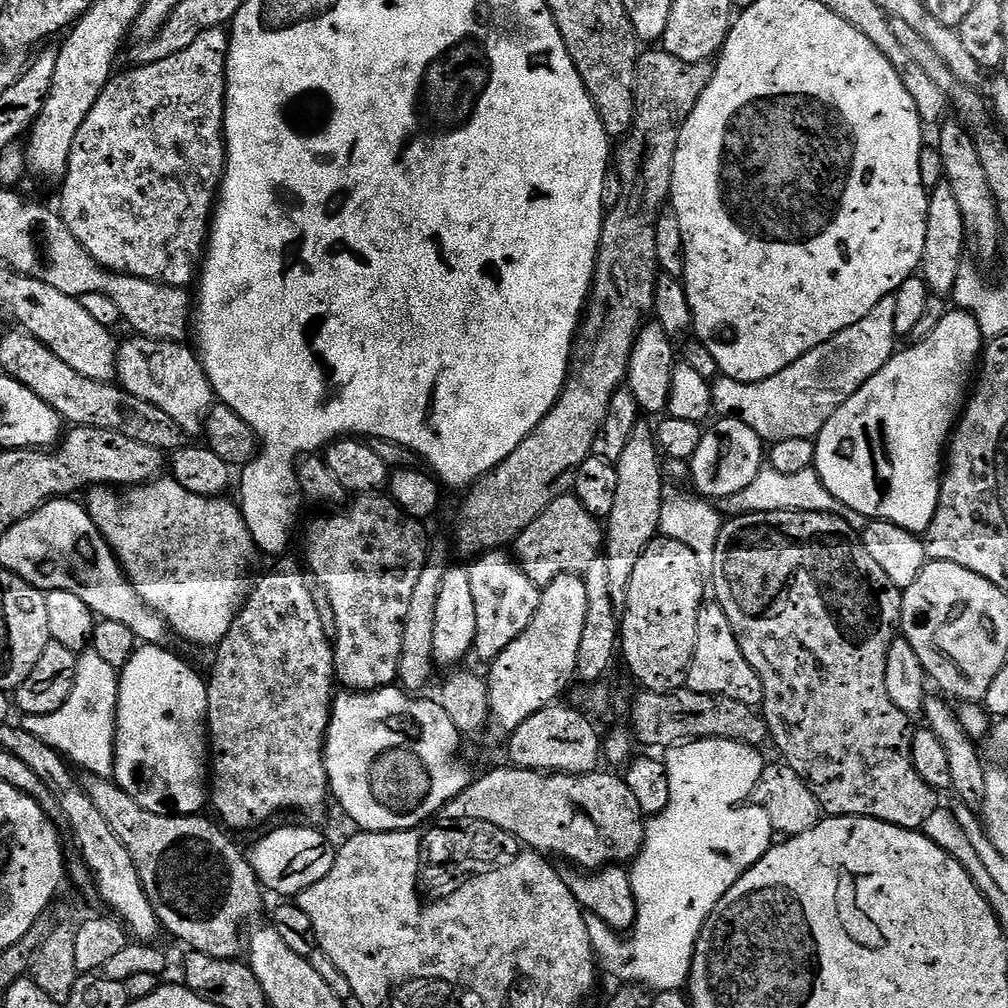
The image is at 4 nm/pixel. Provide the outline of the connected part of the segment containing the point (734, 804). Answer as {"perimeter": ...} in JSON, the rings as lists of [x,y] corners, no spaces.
{"perimeter":[[[689,740],[686,744],[678,744],[675,748],[667,749],[666,763],[670,778],[670,802],[666,806],[666,810],[662,810],[662,814],[653,816],[647,821],[644,829],[644,845],[640,847],[640,855],[636,857],[630,868],[634,898],[637,902],[636,924],[630,931],[632,940],[623,940],[626,938],[608,926],[600,917],[589,914],[584,917],[586,931],[590,934],[590,946],[594,950],[597,965],[603,973],[605,971],[608,975],[618,979],[619,983],[641,985],[657,993],[679,991],[687,985],[689,971],[692,969],[693,947],[680,948],[684,944],[684,939],[689,935],[688,944],[692,946],[698,942],[699,932],[704,929],[704,923],[710,918],[710,914],[716,909],[720,899],[727,894],[730,886],[734,886],[734,882],[738,882],[738,878],[742,878],[742,874],[746,874],[746,870],[753,868],[767,854],[768,849],[774,843],[772,823],[766,810],[748,804],[748,796],[754,790],[755,783],[758,782],[758,778],[766,767],[766,760],[763,760],[760,755],[761,753],[757,749],[751,748],[748,744],[739,744],[737,740]]]}

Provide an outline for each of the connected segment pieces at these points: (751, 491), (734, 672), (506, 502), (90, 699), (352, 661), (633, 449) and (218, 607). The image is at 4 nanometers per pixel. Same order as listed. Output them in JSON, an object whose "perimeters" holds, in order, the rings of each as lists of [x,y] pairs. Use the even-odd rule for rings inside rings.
{"perimeters":[[[[771,466],[761,468],[760,473],[746,486],[746,490],[738,490],[738,494],[727,497],[729,513],[745,516],[755,512],[829,512],[832,516],[842,518],[851,528],[863,529],[866,517],[850,510],[822,482],[822,478],[816,472],[815,467],[801,470],[799,474],[778,474]]],[[[706,602],[698,610],[698,638],[694,642],[686,686],[698,694],[734,698],[734,702],[742,702],[742,706],[755,709],[759,709],[764,703],[762,678],[758,678],[758,674],[754,674],[754,666],[746,662],[746,654],[742,654],[738,638],[734,638],[734,630],[730,630],[726,610],[722,610],[718,603]]],[[[657,48],[652,52],[644,51],[637,57],[636,64],[636,121],[632,127],[630,135],[623,137],[620,149],[614,152],[614,168],[620,174],[620,181],[624,187],[624,197],[618,202],[618,206],[614,206],[604,217],[604,225],[600,231],[600,250],[596,254],[596,275],[592,282],[592,290],[590,293],[591,301],[596,301],[596,312],[600,315],[600,329],[596,332],[596,337],[592,340],[592,349],[588,352],[588,357],[580,364],[580,369],[573,371],[569,375],[564,390],[560,394],[556,405],[550,409],[542,418],[542,422],[537,426],[531,434],[526,437],[515,450],[498,466],[494,466],[494,470],[490,470],[484,476],[481,476],[471,488],[463,493],[464,501],[460,504],[460,513],[456,516],[456,548],[462,555],[467,558],[475,558],[486,552],[494,552],[504,550],[509,547],[519,536],[522,530],[526,530],[526,526],[530,526],[530,522],[534,522],[538,518],[538,514],[542,514],[542,510],[546,510],[546,506],[550,506],[550,502],[557,500],[559,496],[566,496],[572,492],[572,483],[578,474],[578,466],[582,466],[582,462],[586,462],[586,458],[592,455],[592,447],[594,446],[594,438],[598,438],[598,430],[602,430],[602,422],[606,422],[606,414],[610,406],[610,398],[614,398],[614,394],[628,378],[628,367],[630,366],[630,354],[634,350],[634,342],[638,338],[640,329],[644,327],[649,319],[652,307],[654,306],[654,290],[656,289],[656,279],[661,276],[660,263],[658,262],[658,246],[654,246],[654,242],[658,239],[658,218],[665,211],[666,205],[670,200],[672,190],[672,167],[674,166],[674,154],[678,150],[678,138],[682,126],[686,126],[686,118],[690,118],[690,114],[694,114],[694,106],[698,106],[698,98],[702,98],[702,94],[706,90],[706,86],[710,86],[713,80],[713,70],[715,65],[711,61],[702,63],[686,63],[681,59],[674,58],[663,48]]],[[[85,650],[79,653],[76,661],[74,690],[70,690],[70,698],[66,698],[66,702],[62,702],[54,714],[24,716],[22,726],[30,730],[34,738],[42,738],[46,746],[58,750],[77,769],[84,768],[80,770],[87,775],[111,777],[116,771],[116,707],[119,689],[118,669],[109,666],[98,653]]],[[[360,494],[355,500],[356,504],[349,508],[333,516],[320,516],[309,526],[307,571],[318,592],[320,587],[321,594],[328,599],[328,608],[332,611],[330,628],[334,633],[339,687],[351,693],[377,692],[380,688],[393,687],[400,679],[402,630],[406,614],[410,614],[410,597],[418,587],[422,570],[430,563],[428,536],[424,533],[425,525],[407,516],[387,494]]],[[[638,430],[626,442],[622,458],[614,461],[618,470],[618,491],[614,497],[614,510],[610,510],[604,533],[602,558],[606,562],[606,575],[610,581],[610,598],[617,606],[626,602],[630,578],[642,558],[642,550],[660,535],[660,515],[666,495],[664,472],[660,469],[662,453],[656,447],[651,431]]],[[[157,478],[151,484],[136,486],[131,489],[129,496],[124,496],[121,500],[116,500],[116,496],[111,487],[96,486],[87,493],[86,507],[90,518],[94,522],[94,526],[98,526],[98,530],[104,536],[104,541],[112,548],[113,554],[116,555],[116,560],[124,570],[128,581],[134,586],[134,590],[138,592],[140,597],[146,602],[148,608],[153,608],[155,612],[168,623],[169,629],[173,633],[176,632],[188,644],[201,644],[202,647],[208,650],[215,649],[216,645],[222,642],[222,638],[230,630],[230,626],[238,618],[238,613],[250,591],[250,580],[248,584],[248,567],[252,564],[252,559],[258,556],[258,549],[252,540],[250,530],[244,521],[244,513],[235,503],[232,504],[227,498],[220,496],[199,496],[192,494],[189,490],[184,490],[179,482],[173,478]]]]}

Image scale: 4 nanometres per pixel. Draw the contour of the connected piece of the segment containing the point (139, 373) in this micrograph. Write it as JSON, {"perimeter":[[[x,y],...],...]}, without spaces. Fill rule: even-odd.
{"perimeter":[[[133,335],[132,340],[128,340],[119,345],[116,353],[116,375],[119,387],[124,391],[134,394],[134,398],[142,398],[142,402],[150,402],[158,406],[158,410],[163,410],[182,426],[185,437],[192,438],[204,428],[204,419],[208,416],[212,404],[214,408],[214,393],[212,383],[206,374],[203,364],[200,363],[199,355],[187,343],[174,340],[151,340],[145,336]]]}

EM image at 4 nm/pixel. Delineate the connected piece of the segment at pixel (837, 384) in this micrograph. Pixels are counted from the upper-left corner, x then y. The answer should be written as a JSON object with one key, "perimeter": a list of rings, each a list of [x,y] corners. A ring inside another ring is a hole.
{"perimeter":[[[887,296],[882,298],[882,302],[878,302],[878,306],[874,306],[874,310],[870,310],[870,314],[866,314],[866,318],[862,318],[862,322],[854,322],[854,326],[847,327],[840,334],[836,334],[834,338],[830,338],[822,346],[818,346],[814,350],[810,350],[802,358],[798,358],[797,362],[786,366],[786,370],[782,370],[778,374],[774,374],[770,378],[766,378],[757,384],[735,380],[729,376],[721,375],[720,381],[715,381],[712,384],[712,407],[721,417],[735,418],[746,422],[746,426],[750,426],[750,430],[754,430],[754,434],[758,434],[760,439],[767,442],[769,445],[777,444],[778,442],[786,442],[790,438],[806,438],[812,440],[819,436],[822,426],[826,426],[826,422],[830,422],[830,418],[837,410],[841,408],[852,397],[860,387],[863,386],[870,378],[874,378],[874,374],[878,374],[878,370],[882,370],[882,366],[886,366],[886,362],[894,355],[898,348],[898,337],[894,330],[894,298]]]}

